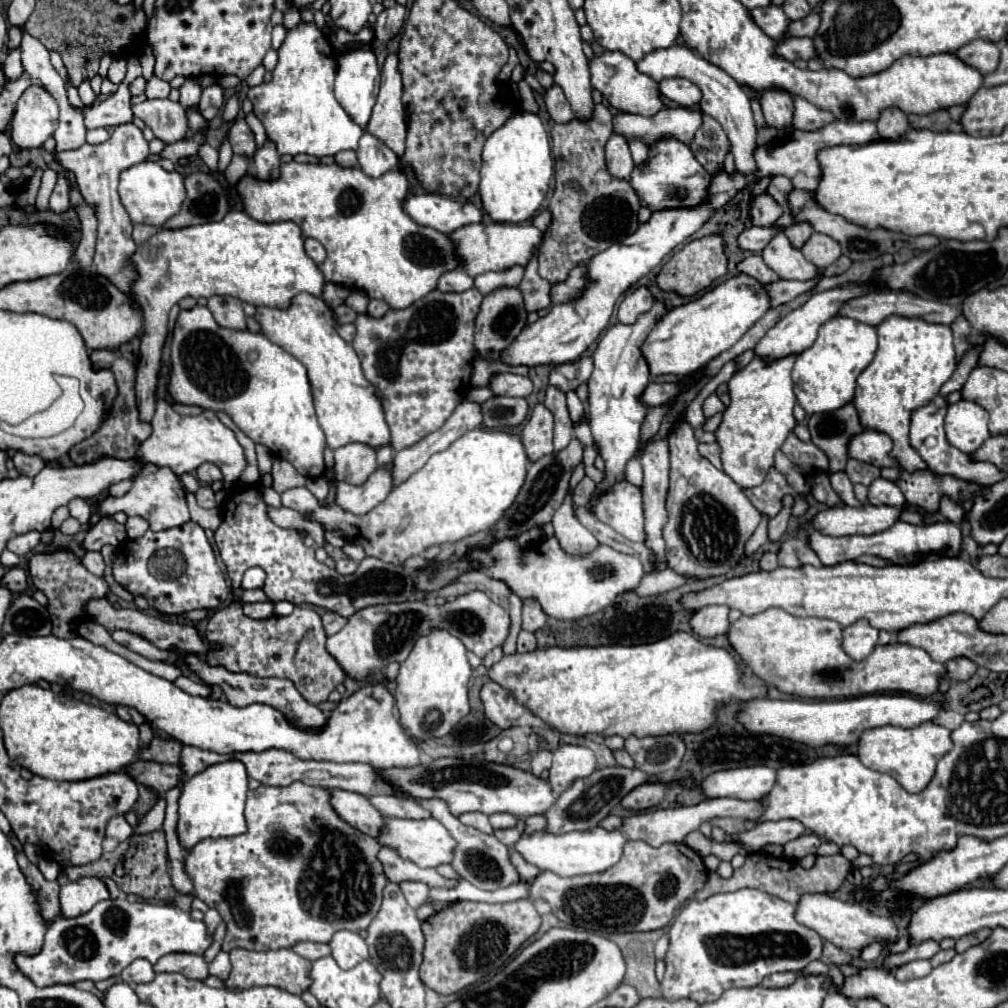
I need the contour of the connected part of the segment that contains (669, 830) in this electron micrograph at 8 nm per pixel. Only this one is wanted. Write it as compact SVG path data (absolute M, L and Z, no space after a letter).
M707 799L699 805L691 805L691 807L677 807L677 809L655 809L643 815L635 815L625 819L625 827L623 833L629 839L639 839L639 841L647 841L653 847L659 847L663 843L681 843L689 833L697 831L699 825L703 821L709 821L713 817L739 817L739 819L759 819L763 815L765 805L761 801L741 801L741 799Z

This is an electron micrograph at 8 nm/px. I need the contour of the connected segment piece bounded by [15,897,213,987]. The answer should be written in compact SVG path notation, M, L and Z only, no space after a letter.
M125 897L97 903L89 913L67 919L59 917L45 935L45 945L39 955L17 955L19 969L39 987L53 983L75 983L81 979L103 981L117 977L129 963L143 957L151 965L169 953L203 955L211 947L213 935L203 921L195 921L187 911L173 905L129 903Z

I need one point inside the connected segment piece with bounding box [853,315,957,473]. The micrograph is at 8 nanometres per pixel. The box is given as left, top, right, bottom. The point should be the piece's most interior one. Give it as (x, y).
(914, 358)

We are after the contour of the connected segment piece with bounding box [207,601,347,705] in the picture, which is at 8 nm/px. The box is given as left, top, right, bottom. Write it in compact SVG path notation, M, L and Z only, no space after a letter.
M233 601L231 605L217 609L207 625L207 641L211 643L221 643L223 649L221 651L209 651L207 661L211 665L223 665L229 671L245 671L257 677L285 677L291 679L297 687L297 691L313 705L327 701L329 693L343 683L343 679L347 677L345 669L337 663L337 659L333 655L329 655L329 651L325 649L325 629L321 623L321 617L313 611L313 609L301 609L295 607L295 611L287 617L279 617L273 615L269 619L249 619L243 615L241 605L237 601Z

